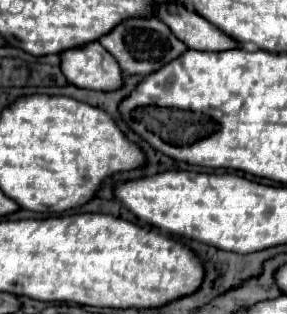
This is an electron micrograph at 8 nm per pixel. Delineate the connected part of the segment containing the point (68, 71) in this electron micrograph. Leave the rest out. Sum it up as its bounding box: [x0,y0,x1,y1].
[59,42,123,90]

